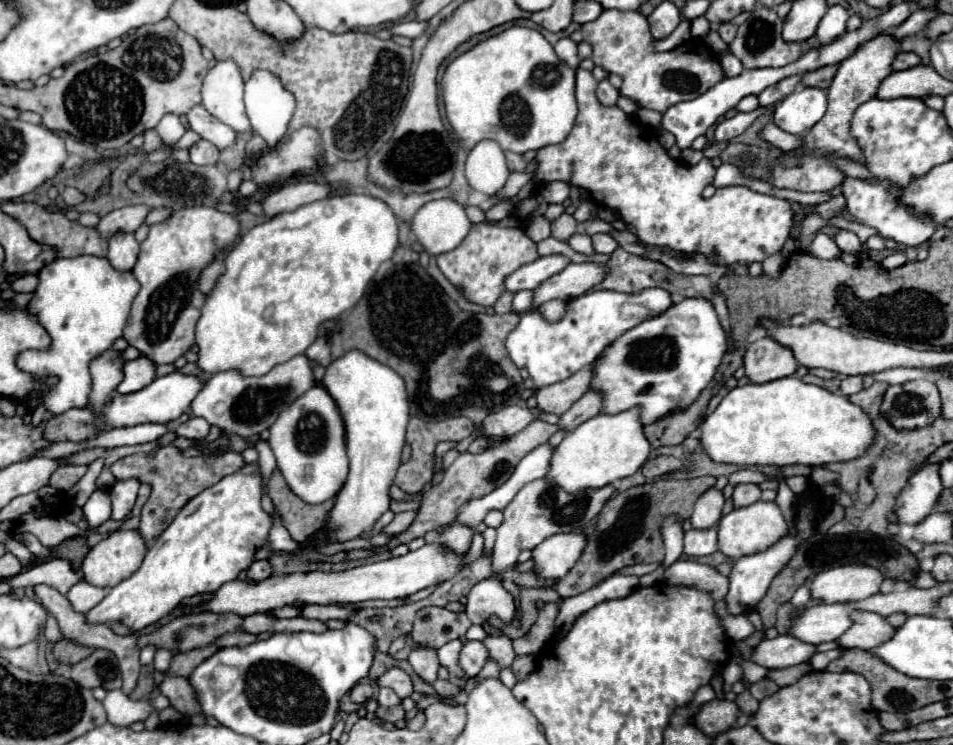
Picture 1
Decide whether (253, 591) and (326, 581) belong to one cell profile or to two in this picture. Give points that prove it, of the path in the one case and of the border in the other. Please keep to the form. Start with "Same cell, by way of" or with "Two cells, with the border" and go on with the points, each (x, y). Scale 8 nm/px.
Same cell, by way of (289, 587)

